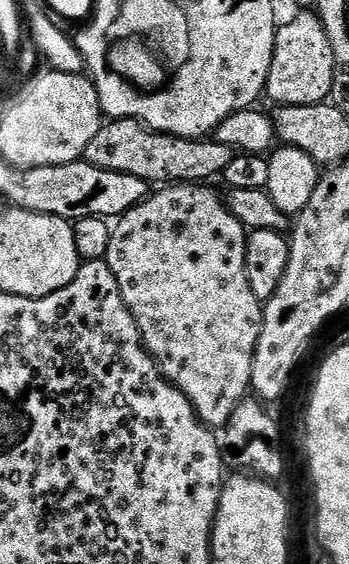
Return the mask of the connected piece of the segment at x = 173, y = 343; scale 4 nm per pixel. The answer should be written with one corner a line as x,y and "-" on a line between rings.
170,184
159,194
151,193
143,202
139,202
127,212
121,215
113,223
110,232
110,243
104,261
108,268
112,268
112,276
116,276
116,284
120,284
120,296
124,296
124,304
132,312
132,316
138,325
138,331
142,337
142,342
146,346
146,351
154,357
158,364
158,369
162,375
172,383
192,404
192,408
198,413
198,418
205,426
211,428
221,428
229,422
232,412
240,403
247,401
252,387
252,364
254,363
254,353
256,344
260,340
262,331
262,308
263,303
252,292
252,284
248,284
248,268
246,267
246,239
248,231
246,225
232,213
227,199
222,198
211,187
206,184

